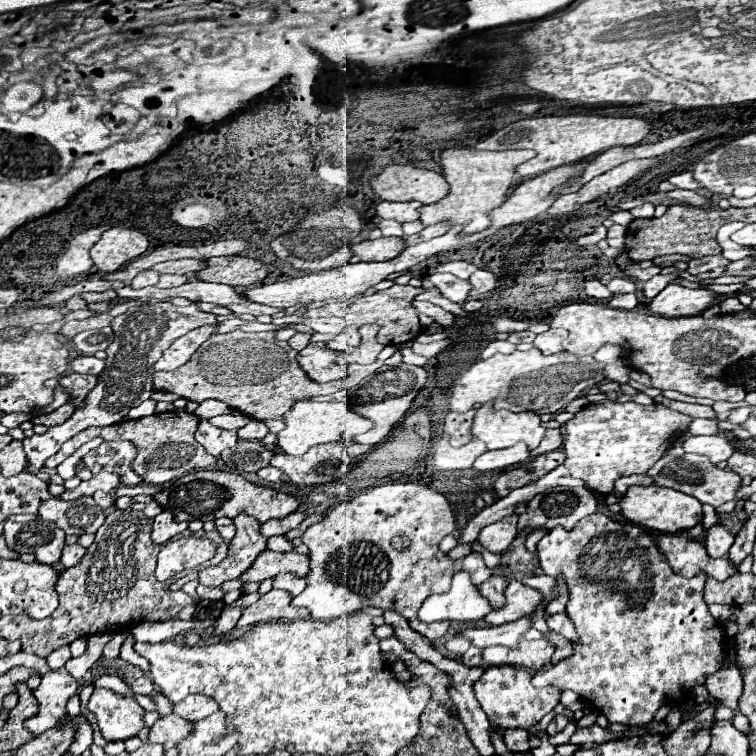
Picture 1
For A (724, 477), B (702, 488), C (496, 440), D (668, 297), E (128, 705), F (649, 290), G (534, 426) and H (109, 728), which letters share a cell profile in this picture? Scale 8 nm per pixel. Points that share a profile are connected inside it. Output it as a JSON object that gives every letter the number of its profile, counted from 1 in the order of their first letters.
{"A":1,"B":1,"C":2,"D":3,"E":4,"F":5,"G":2,"H":4}

